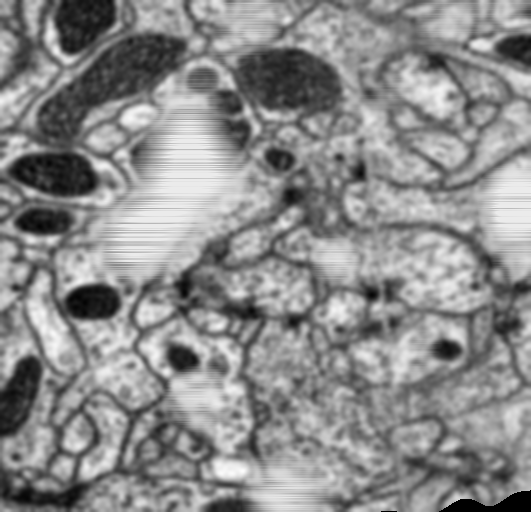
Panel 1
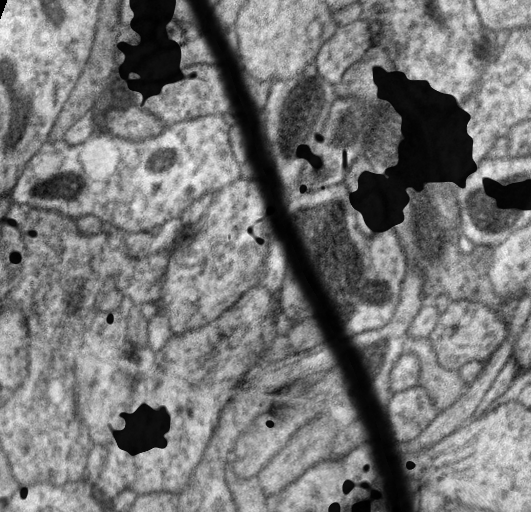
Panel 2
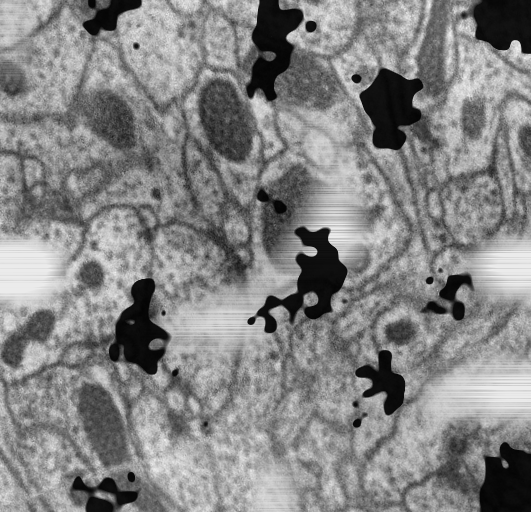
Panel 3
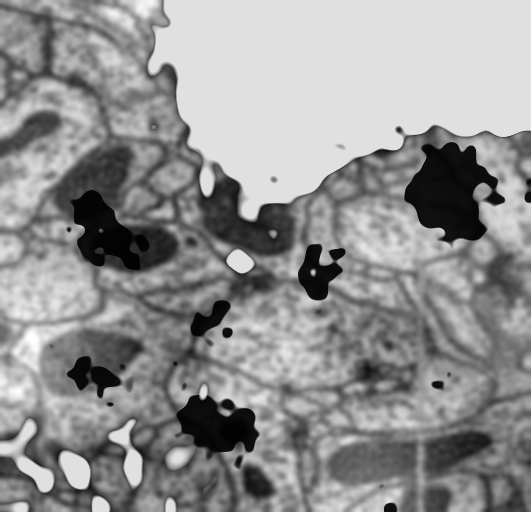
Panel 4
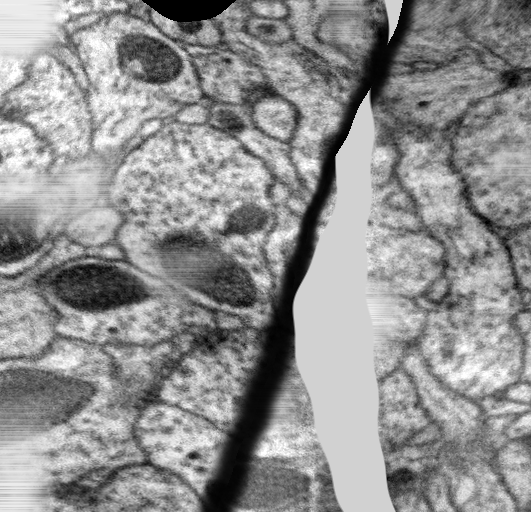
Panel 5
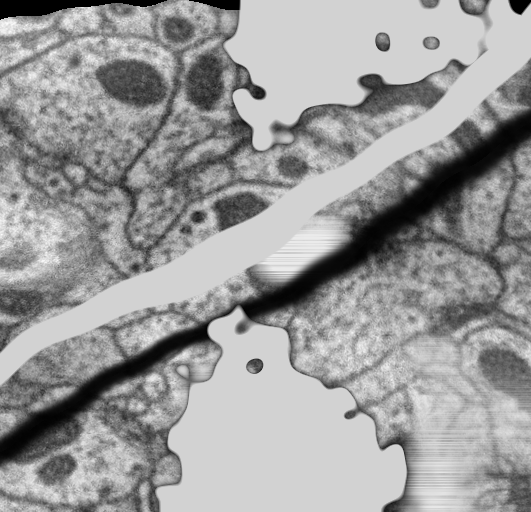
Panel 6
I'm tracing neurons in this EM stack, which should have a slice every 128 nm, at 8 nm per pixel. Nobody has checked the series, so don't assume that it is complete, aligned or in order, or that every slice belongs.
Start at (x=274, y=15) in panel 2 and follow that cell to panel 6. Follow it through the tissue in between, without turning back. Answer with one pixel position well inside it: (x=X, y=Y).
(x=91, y=356)

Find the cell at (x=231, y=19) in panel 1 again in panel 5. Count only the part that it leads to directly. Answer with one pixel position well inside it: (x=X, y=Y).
(x=229, y=78)

